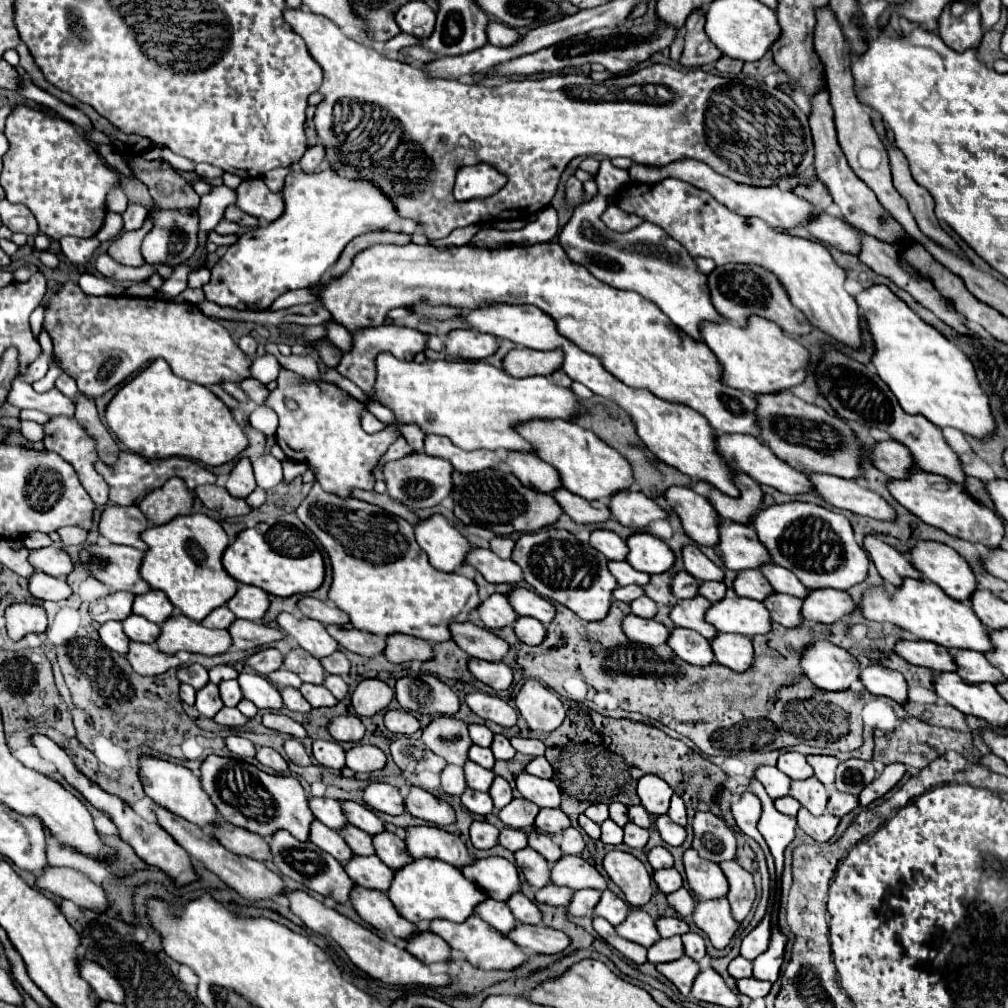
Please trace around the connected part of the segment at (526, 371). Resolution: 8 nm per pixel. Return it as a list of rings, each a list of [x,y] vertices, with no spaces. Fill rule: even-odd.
[[[515,348],[503,360],[505,370],[515,378],[527,378],[537,374],[549,376],[555,370],[559,370],[561,364],[563,364],[563,354],[559,354],[559,350],[539,352],[539,350]]]

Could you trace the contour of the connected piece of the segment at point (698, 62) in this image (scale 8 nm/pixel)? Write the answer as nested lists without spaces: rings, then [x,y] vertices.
[[[695,10],[691,18],[685,22],[685,50],[681,56],[683,66],[703,66],[717,62],[721,58],[721,50],[707,38],[703,30],[703,10]]]

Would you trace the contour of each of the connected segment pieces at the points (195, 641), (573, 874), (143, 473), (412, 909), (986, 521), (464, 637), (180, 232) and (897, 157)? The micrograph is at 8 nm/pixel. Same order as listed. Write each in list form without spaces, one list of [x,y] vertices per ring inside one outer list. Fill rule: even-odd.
[[[171,616],[161,624],[161,636],[155,642],[165,654],[177,654],[181,650],[217,656],[231,648],[231,636],[227,630],[209,630],[187,616]]]
[[[563,856],[561,860],[557,860],[551,870],[551,880],[559,886],[567,886],[573,890],[607,888],[607,880],[597,872],[595,866],[591,866],[581,856]]]
[[[119,452],[119,458],[115,464],[107,466],[101,460],[95,462],[95,470],[105,478],[109,486],[109,500],[119,506],[137,506],[151,490],[163,486],[169,478],[179,476],[187,484],[189,490],[195,490],[199,484],[215,484],[217,476],[211,474],[201,464],[187,460],[187,458],[165,458],[165,460],[147,460],[135,452]]]
[[[435,858],[413,860],[405,868],[397,870],[391,888],[387,890],[387,896],[391,898],[399,914],[413,924],[431,922],[435,918],[465,922],[469,916],[475,914],[475,908],[487,898],[487,894],[479,890],[479,886],[469,882],[459,868]]]
[[[913,470],[907,480],[891,480],[889,492],[897,498],[901,506],[905,506],[909,512],[913,512],[929,526],[935,526],[947,534],[955,534],[973,544],[983,544],[987,548],[1001,548],[1001,542],[1005,538],[1005,528],[1001,518],[993,510],[977,502],[963,486],[947,478],[941,478],[937,474]]]
[[[473,622],[451,624],[451,636],[469,656],[479,660],[501,662],[509,652],[509,644],[505,640]]]
[[[153,210],[149,216],[153,218],[153,230],[143,240],[143,260],[153,266],[165,264],[171,268],[187,262],[197,250],[197,214],[191,210]]]
[[[887,144],[887,150],[889,150],[893,186],[909,202],[909,208],[911,208],[921,232],[925,236],[929,236],[931,240],[935,240],[939,246],[943,246],[947,250],[953,250],[955,254],[963,256],[963,252],[955,244],[955,240],[939,226],[939,220],[935,218],[935,212],[933,212],[935,202],[933,202],[931,194],[913,180],[913,176],[909,172],[909,164],[907,164],[903,152],[897,146],[893,146],[893,144]]]

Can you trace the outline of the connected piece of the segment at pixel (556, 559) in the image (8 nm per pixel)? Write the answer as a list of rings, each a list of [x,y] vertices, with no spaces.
[[[545,528],[541,532],[523,534],[515,544],[511,560],[521,566],[525,582],[533,586],[539,596],[567,606],[583,620],[603,620],[613,604],[611,590],[619,588],[615,576],[607,570],[609,560],[567,530]]]

